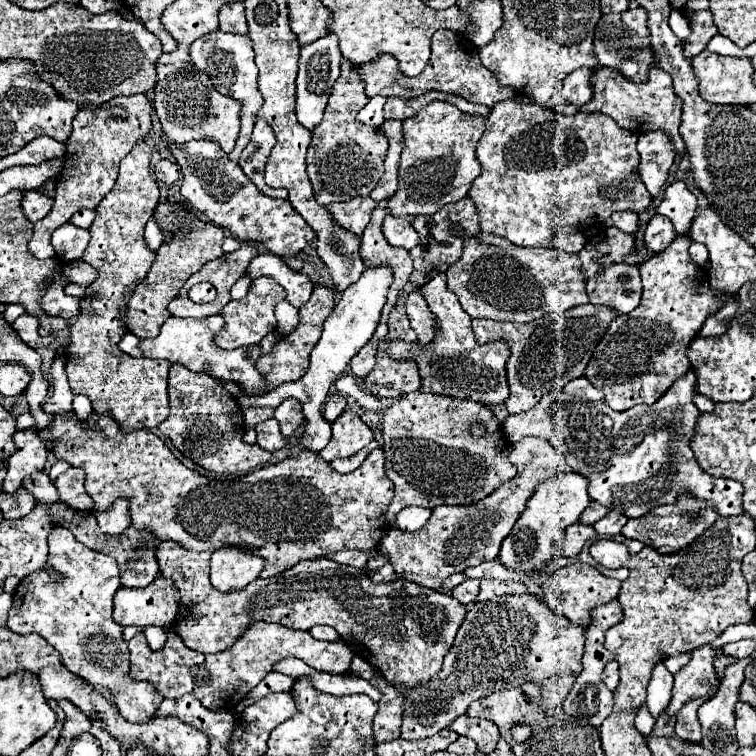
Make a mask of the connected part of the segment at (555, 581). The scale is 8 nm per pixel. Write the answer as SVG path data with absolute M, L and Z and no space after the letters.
M568 564L558 568L544 584L542 584L542 592L546 598L546 604L560 612L562 616L566 616L568 620L572 620L574 624L580 626L588 626L590 624L590 612L596 606L602 606L610 600L616 600L618 592L620 592L620 580L614 578L606 578L604 574L600 574L596 568L592 568L590 564Z

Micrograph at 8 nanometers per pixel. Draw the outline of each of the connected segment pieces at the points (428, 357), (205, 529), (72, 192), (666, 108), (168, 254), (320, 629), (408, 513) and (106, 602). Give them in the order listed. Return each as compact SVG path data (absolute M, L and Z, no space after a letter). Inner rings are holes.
M438 274L428 284L422 286L424 300L428 302L428 308L436 318L440 320L440 334L426 346L418 344L406 344L402 340L394 340L388 344L388 354L396 360L402 358L414 358L420 368L422 376L422 392L436 392L446 394L454 398L474 400L484 406L496 406L504 404L510 396L508 390L508 378L506 378L506 362L510 356L510 348L504 342L488 342L488 344L476 344L474 332L472 332L472 318L462 310L458 304L458 298L452 290L446 286L446 274Z
M74 410L52 414L52 424L36 432L56 460L66 460L86 472L94 510L104 510L118 496L128 496L134 528L150 528L160 540L176 540L198 552L228 544L258 550L258 556L266 560L260 574L263 579L286 572L300 560L316 560L348 548L376 548L388 530L382 514L394 488L384 474L380 448L350 474L334 472L316 452L302 448L298 456L278 464L238 478L212 480L186 468L154 432L122 432L108 412L92 412L84 422Z
M144 94L116 96L102 106L82 106L74 118L74 130L66 140L66 154L60 178L56 182L56 198L52 210L34 224L34 236L28 250L36 258L54 258L50 244L52 232L66 224L76 210L96 208L98 202L114 188L118 176L118 164L128 152L150 136L152 130L152 102Z
M652 64L648 74L650 74L650 78L646 82L634 84L634 80L628 80L614 68L600 68L592 76L594 96L580 110L582 112L602 112L602 114L610 116L620 128L626 128L636 134L662 130L664 134L668 134L670 142L674 144L676 154L682 156L682 154L686 154L684 140L678 134L680 116L682 116L682 100L680 100L680 96L676 96L674 88L672 88L672 76L668 76L668 72L664 72L660 66Z
M158 202L154 216L156 224L160 226L164 234L162 246L156 250L156 260L148 272L148 276L136 286L136 292L132 292L128 300L128 312L124 316L126 328L136 336L156 336L160 326L170 318L168 314L168 302L178 296L176 292L180 286L198 272L206 262L220 258L222 242L224 242L224 230L220 226L212 226L208 222L198 220L194 210L188 210L180 202Z
M314 626L310 629L310 634L318 640L326 640L326 642L338 642L340 636L334 632L334 628L328 626Z
M406 506L398 518L396 518L396 528L400 530L408 530L408 532L414 532L414 530L420 530L430 518L430 510L428 508L420 508L420 506Z
M54 526L50 530L48 536L48 562L54 570L62 572L64 580L62 582L52 582L46 570L36 570L30 576L26 576L24 580L20 580L20 584L16 586L14 594L12 594L12 608L8 612L8 628L16 634L30 634L36 632L40 634L50 646L54 646L60 656L62 656L62 664L74 672L76 676L88 680L94 686L104 686L112 692L114 696L114 706L120 712L122 718L126 718L128 722L148 722L158 704L162 702L162 696L156 692L156 688L148 682L142 680L132 680L130 676L130 654L128 654L128 642L122 636L122 626L116 624L112 620L112 598L114 592L120 588L120 572L116 566L116 560L112 560L110 556L102 554L102 552L92 552L90 548L86 548L84 544L80 544L70 530Z

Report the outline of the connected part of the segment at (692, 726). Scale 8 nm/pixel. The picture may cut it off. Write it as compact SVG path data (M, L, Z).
M692 700L692 702L688 702L688 704L678 712L676 736L678 736L680 740L700 744L702 736L700 736L700 722L698 722L696 710L698 710L698 706L700 706L702 702L704 702L704 700Z

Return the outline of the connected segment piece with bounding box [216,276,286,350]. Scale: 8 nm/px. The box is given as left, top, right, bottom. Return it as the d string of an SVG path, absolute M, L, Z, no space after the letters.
M260 276L256 280L252 280L250 290L244 298L240 300L230 300L226 304L226 308L222 310L222 316L226 320L224 330L216 336L216 344L220 348L232 350L238 346L252 346L258 344L266 334L276 330L276 318L274 318L274 306L278 302L284 300L284 290L280 288L280 284L276 280L272 280L270 276Z

